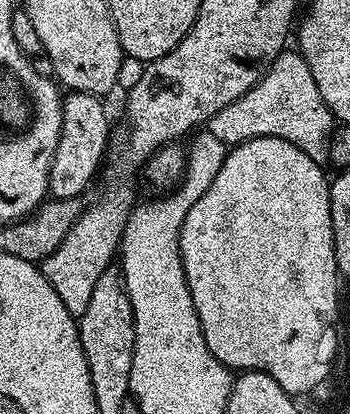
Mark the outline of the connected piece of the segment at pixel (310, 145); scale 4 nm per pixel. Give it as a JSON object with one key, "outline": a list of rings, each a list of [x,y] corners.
{"outline":[[[291,49],[278,54],[251,90],[231,101],[231,105],[223,105],[207,124],[208,131],[227,145],[246,143],[248,139],[259,137],[279,137],[291,141],[317,162],[328,156],[334,127],[333,112],[320,96],[310,67],[300,52]]]}

